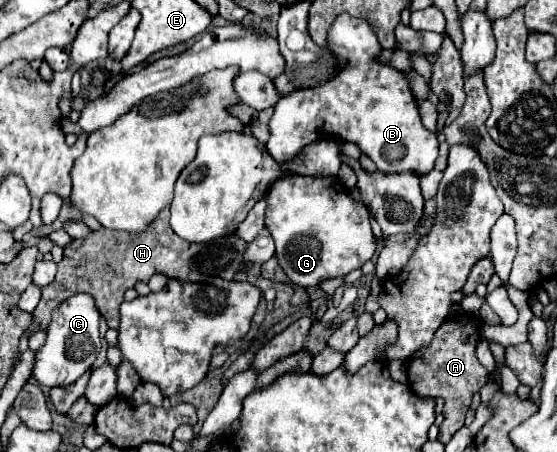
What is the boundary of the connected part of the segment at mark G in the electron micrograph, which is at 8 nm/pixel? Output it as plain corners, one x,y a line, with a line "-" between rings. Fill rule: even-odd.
292,175
284,181
276,181
268,193
266,227
276,241
276,257
284,267
288,279
300,287
320,285
326,279
344,277
346,273
360,269
378,249
378,239
374,237
368,211
364,203
354,201
344,189
338,177
306,177

